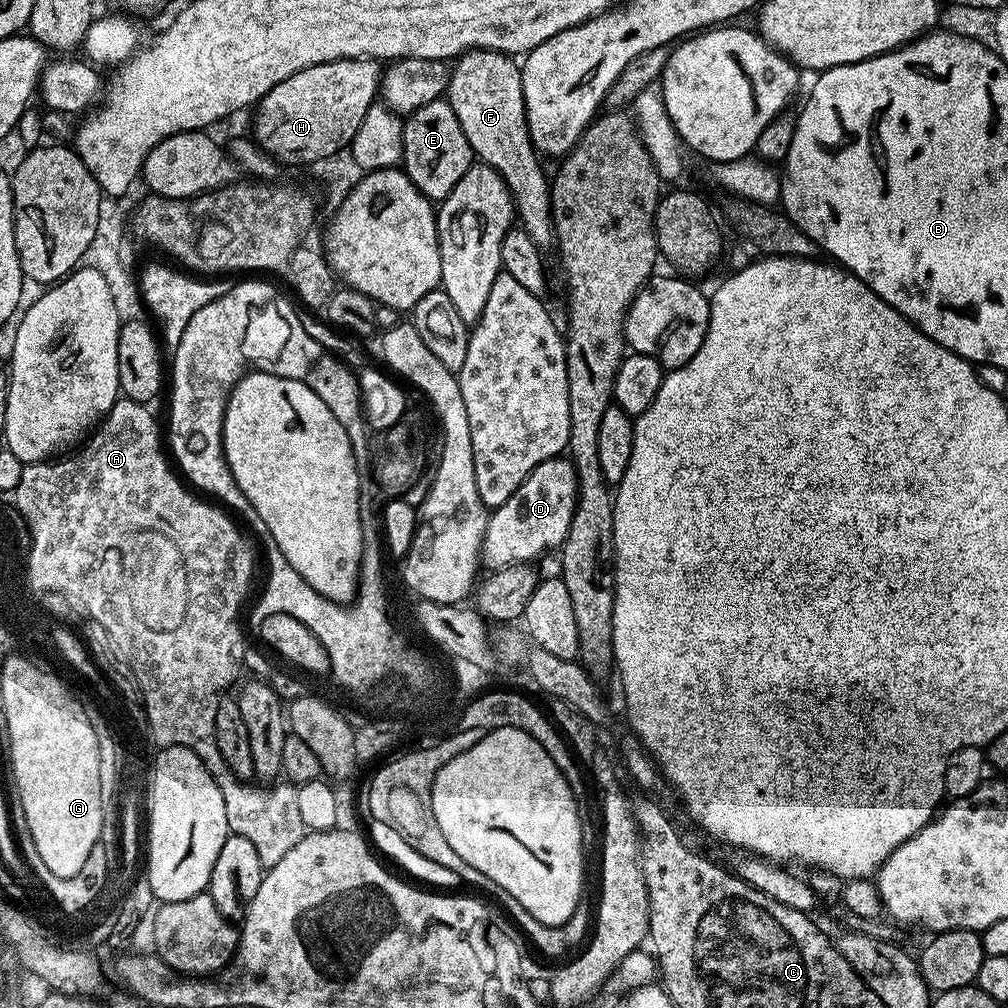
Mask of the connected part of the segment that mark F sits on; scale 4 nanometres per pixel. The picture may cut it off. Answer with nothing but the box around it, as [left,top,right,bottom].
[446,48,556,250]

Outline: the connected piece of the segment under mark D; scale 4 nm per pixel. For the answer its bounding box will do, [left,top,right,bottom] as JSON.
[480,455,577,570]

